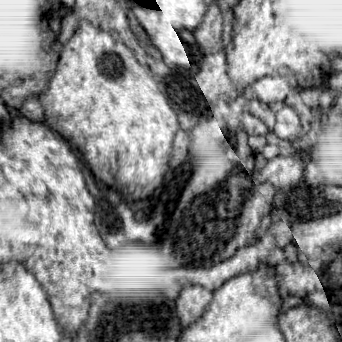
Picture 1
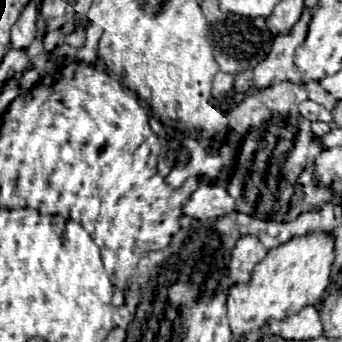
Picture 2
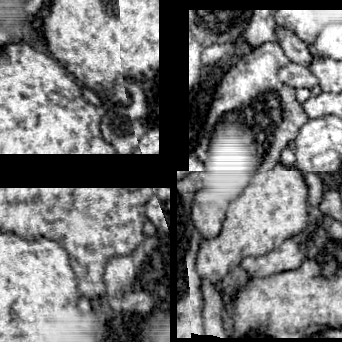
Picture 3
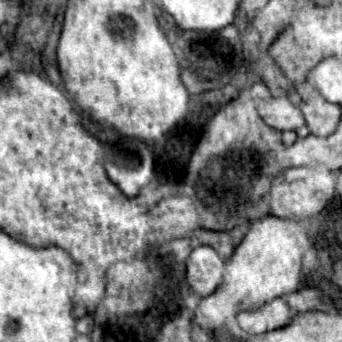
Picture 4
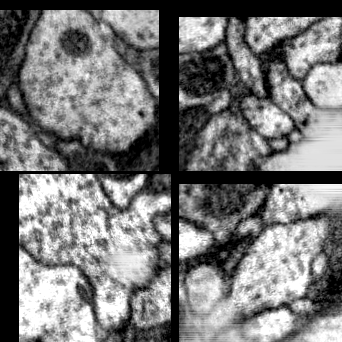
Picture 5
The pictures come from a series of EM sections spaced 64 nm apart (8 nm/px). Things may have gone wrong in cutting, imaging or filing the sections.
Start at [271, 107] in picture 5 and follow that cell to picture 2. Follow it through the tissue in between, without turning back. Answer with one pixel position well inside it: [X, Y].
[315, 113]

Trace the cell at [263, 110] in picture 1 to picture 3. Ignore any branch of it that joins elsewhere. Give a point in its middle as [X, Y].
[298, 53]

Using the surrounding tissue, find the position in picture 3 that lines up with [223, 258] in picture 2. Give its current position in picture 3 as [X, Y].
[185, 213]

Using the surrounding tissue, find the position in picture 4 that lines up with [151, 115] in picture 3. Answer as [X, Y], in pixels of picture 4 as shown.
[161, 183]

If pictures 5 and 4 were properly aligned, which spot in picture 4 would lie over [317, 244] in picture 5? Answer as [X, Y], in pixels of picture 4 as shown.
[308, 241]

